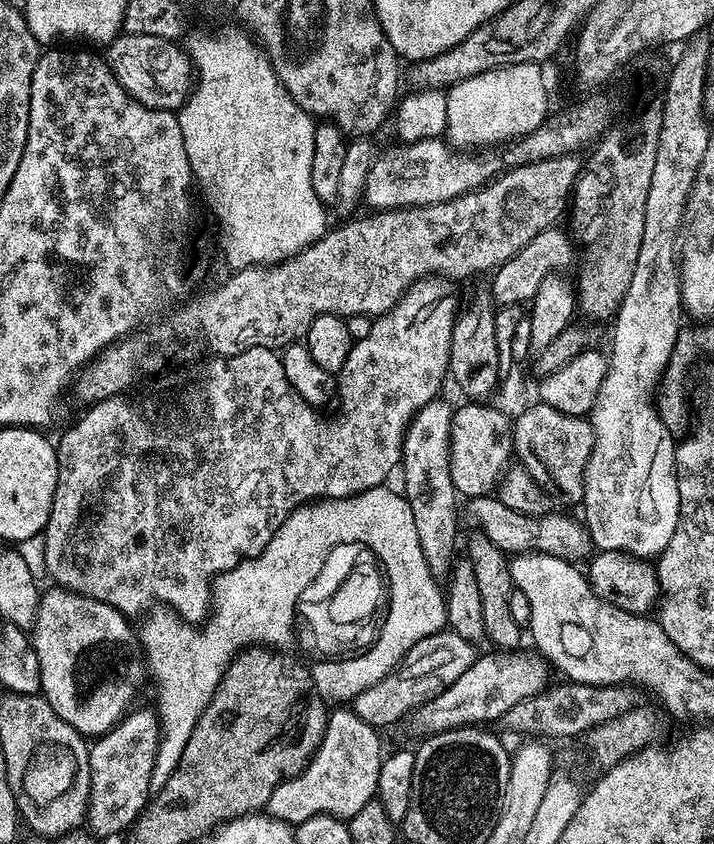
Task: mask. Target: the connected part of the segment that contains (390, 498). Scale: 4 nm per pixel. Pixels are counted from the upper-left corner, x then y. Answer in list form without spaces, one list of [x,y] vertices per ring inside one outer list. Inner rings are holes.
[[[381,486],[378,488],[371,488],[365,492],[359,492],[353,496],[347,496],[341,500],[317,500],[311,504],[304,504],[301,508],[296,508],[289,516],[286,518],[286,522],[282,522],[282,526],[274,534],[274,538],[270,538],[270,542],[261,550],[260,555],[256,556],[253,560],[243,560],[238,566],[234,566],[230,570],[226,570],[220,576],[217,576],[215,580],[212,581],[212,602],[210,605],[210,615],[206,621],[206,626],[197,626],[195,623],[183,620],[182,617],[176,615],[171,608],[167,606],[156,606],[151,609],[143,617],[144,625],[139,625],[138,628],[138,639],[144,649],[144,659],[146,661],[146,672],[150,677],[150,684],[156,687],[156,704],[154,703],[155,711],[158,713],[160,718],[160,730],[161,738],[160,745],[158,746],[158,754],[156,755],[156,761],[154,762],[154,774],[150,778],[150,786],[152,787],[153,793],[158,793],[166,786],[166,782],[170,779],[170,774],[174,774],[174,770],[178,766],[178,758],[182,758],[182,750],[186,750],[186,742],[190,742],[190,734],[194,734],[194,726],[198,726],[198,718],[202,718],[202,714],[206,710],[208,703],[214,698],[214,694],[218,690],[218,686],[222,682],[224,677],[224,671],[231,666],[233,660],[236,659],[238,653],[241,650],[247,650],[253,646],[267,646],[269,648],[274,648],[277,650],[287,649],[288,643],[292,640],[292,634],[294,635],[294,618],[296,617],[296,604],[294,603],[294,590],[302,590],[304,584],[304,570],[306,568],[312,568],[316,566],[318,562],[322,562],[322,556],[328,556],[336,548],[330,546],[330,550],[324,552],[324,538],[332,538],[332,540],[326,540],[328,542],[334,542],[334,538],[348,538],[348,542],[361,541],[366,542],[366,546],[370,548],[379,563],[381,568],[384,568],[385,574],[388,578],[388,584],[391,587],[393,593],[393,603],[392,603],[392,616],[389,617],[389,624],[387,628],[384,628],[385,632],[381,635],[380,645],[376,645],[372,652],[368,652],[368,656],[364,656],[362,660],[352,661],[350,664],[339,664],[325,663],[321,659],[315,661],[315,665],[311,665],[310,671],[312,673],[312,680],[316,684],[316,689],[318,694],[324,699],[325,702],[344,702],[347,698],[355,697],[357,692],[366,690],[369,684],[375,684],[377,680],[386,678],[389,674],[397,671],[401,667],[402,661],[413,651],[412,648],[415,644],[420,644],[423,642],[431,641],[432,637],[436,636],[439,632],[445,631],[448,615],[446,614],[446,606],[444,605],[445,595],[442,593],[442,588],[438,585],[437,577],[433,576],[430,566],[426,562],[426,554],[422,554],[422,542],[418,542],[418,530],[414,526],[414,510],[410,510],[410,502],[399,492],[391,492],[388,486]]]

